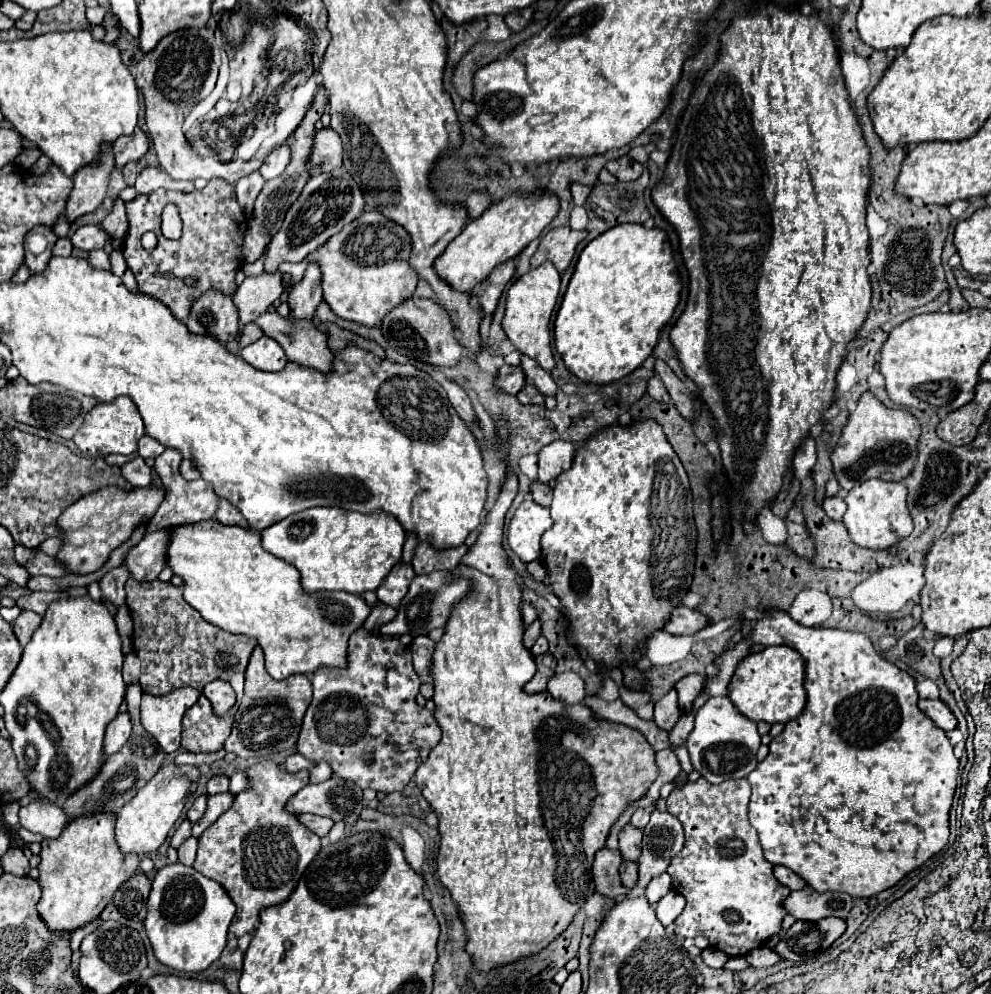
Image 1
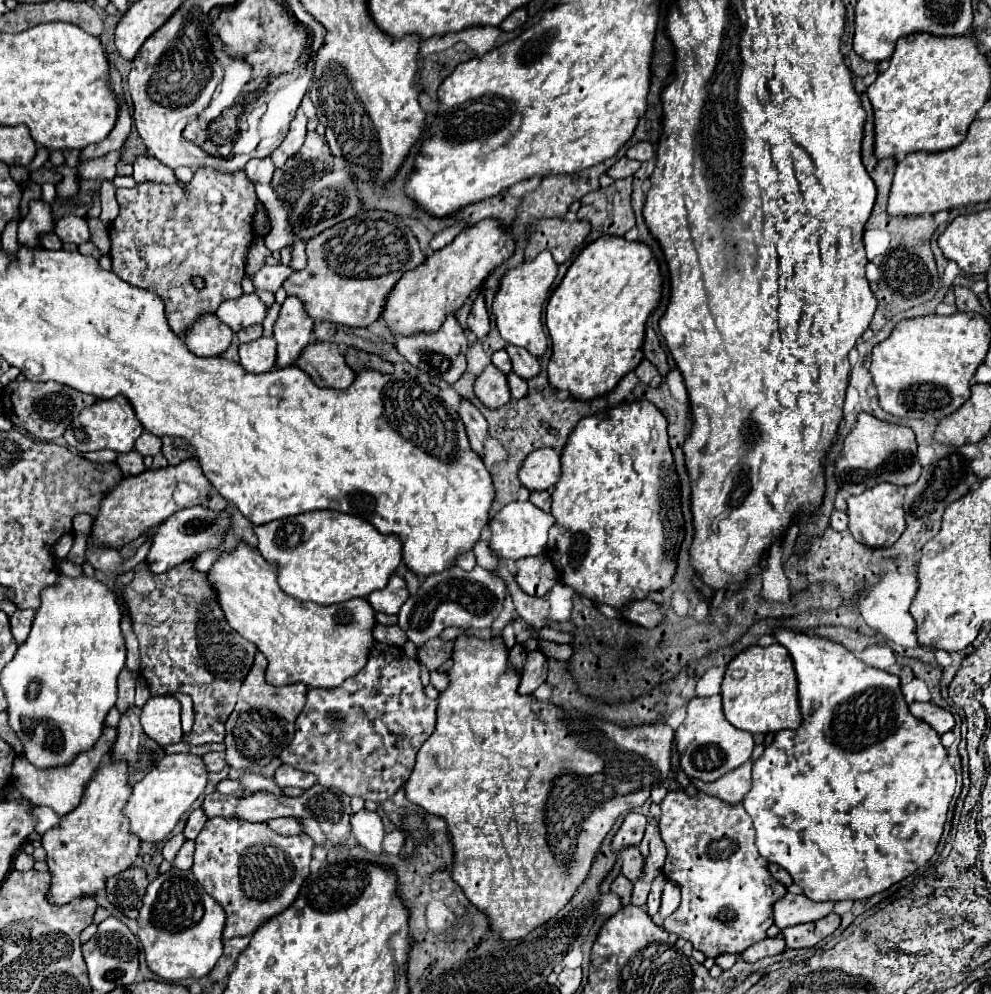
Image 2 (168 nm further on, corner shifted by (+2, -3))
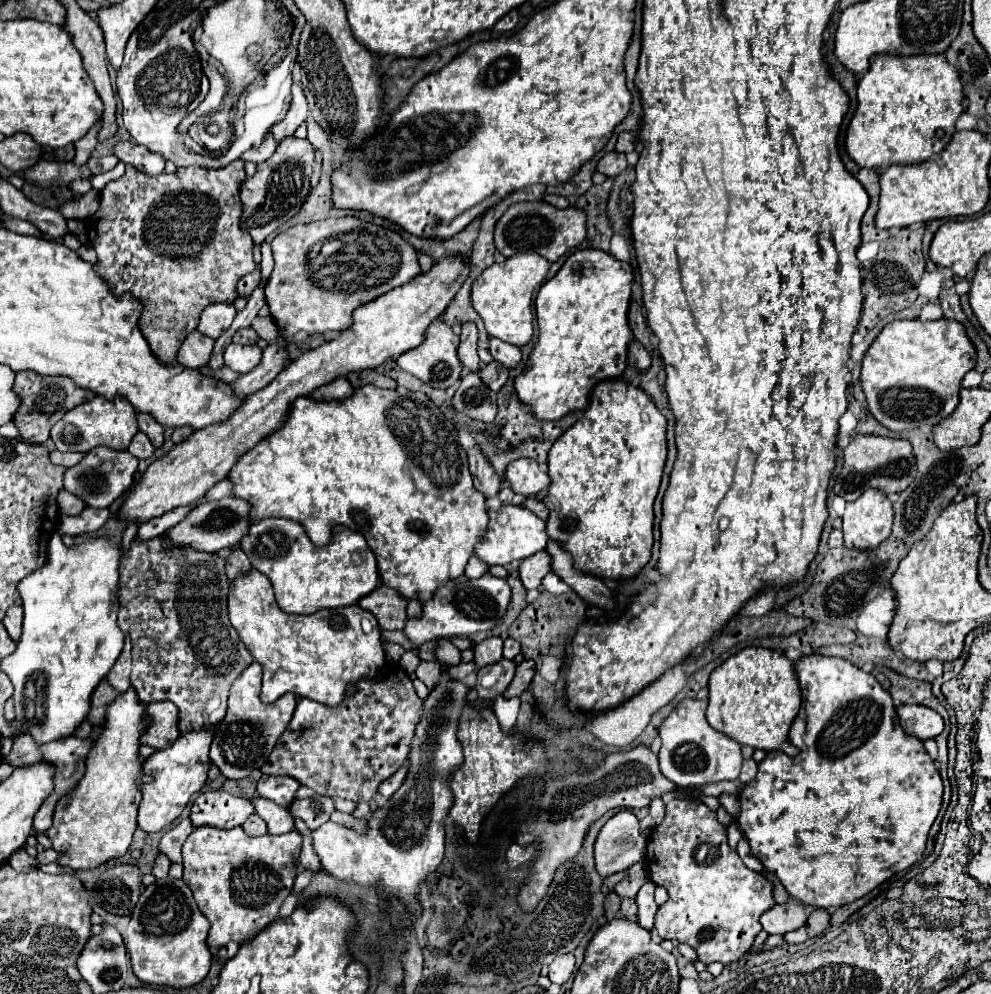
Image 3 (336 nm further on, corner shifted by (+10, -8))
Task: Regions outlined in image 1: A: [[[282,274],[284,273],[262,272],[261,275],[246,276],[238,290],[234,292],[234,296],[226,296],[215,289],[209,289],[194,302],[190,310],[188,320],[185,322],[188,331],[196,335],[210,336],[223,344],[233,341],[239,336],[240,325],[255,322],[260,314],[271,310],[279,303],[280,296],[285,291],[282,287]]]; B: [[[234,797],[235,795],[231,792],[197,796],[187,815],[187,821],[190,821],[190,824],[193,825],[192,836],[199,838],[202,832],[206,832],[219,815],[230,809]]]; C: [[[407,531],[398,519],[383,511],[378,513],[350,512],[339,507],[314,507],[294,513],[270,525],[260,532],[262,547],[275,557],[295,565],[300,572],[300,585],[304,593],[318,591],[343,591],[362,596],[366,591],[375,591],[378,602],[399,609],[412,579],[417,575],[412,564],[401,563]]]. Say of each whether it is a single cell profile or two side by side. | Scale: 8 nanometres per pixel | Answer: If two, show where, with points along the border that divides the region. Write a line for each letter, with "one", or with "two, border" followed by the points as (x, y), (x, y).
A: two, border (232, 296), (231, 300), (237, 311), (240, 324)
B: two, border (207, 796), (204, 814), (193, 825)
C: two, border (400, 562), (389, 571), (375, 591)

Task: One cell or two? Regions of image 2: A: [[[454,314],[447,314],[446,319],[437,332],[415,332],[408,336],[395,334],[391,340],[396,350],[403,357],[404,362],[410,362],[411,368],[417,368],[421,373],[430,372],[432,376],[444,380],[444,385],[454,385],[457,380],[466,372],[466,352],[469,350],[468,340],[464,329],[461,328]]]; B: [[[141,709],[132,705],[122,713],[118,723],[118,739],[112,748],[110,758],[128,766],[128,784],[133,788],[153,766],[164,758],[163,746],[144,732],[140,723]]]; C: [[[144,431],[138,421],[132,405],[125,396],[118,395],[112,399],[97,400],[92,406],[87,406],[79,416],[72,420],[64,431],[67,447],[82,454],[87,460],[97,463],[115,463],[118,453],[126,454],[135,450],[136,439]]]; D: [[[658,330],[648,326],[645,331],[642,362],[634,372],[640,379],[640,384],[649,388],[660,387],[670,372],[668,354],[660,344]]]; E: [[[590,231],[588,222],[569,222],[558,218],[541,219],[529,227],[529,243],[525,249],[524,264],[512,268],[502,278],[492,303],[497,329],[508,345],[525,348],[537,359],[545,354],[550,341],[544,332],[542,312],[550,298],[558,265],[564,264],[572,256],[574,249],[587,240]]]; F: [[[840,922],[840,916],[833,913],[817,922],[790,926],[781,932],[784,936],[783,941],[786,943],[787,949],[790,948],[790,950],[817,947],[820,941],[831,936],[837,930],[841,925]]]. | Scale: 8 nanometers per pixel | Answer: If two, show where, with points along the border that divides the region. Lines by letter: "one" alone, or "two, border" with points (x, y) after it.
A: one
B: one
C: two, border (117, 453), (105, 448), (82, 454)
D: two, border (644, 359), (657, 370), (663, 379)
E: two, border (524, 261), (530, 261), (540, 251), (546, 249), (558, 264)
F: one

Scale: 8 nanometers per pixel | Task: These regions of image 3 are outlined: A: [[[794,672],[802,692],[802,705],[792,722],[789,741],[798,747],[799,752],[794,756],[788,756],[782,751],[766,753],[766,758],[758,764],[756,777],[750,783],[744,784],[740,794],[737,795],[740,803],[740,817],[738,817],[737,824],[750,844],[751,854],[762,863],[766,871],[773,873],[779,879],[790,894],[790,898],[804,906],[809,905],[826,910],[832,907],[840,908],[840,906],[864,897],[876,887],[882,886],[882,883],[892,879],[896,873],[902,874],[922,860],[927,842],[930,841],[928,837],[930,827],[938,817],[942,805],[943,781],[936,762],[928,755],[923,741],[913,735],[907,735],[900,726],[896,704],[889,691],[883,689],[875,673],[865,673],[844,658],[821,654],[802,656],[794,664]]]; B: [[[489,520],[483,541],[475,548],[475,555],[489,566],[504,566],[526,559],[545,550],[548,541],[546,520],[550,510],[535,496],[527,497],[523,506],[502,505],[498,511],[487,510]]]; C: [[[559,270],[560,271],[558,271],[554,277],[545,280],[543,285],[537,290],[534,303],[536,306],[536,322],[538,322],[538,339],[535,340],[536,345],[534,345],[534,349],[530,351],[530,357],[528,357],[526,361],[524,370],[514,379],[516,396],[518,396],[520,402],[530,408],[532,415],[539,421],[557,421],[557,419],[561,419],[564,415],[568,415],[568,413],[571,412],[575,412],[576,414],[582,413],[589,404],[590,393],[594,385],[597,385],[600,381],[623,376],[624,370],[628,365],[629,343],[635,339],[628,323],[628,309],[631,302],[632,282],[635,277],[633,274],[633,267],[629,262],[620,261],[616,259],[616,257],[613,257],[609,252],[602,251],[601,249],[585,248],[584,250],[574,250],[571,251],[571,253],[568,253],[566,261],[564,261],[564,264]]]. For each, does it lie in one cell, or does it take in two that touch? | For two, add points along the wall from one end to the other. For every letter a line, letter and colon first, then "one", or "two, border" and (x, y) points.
A: one
B: two, border (522, 506), (525, 506), (545, 522)
C: one

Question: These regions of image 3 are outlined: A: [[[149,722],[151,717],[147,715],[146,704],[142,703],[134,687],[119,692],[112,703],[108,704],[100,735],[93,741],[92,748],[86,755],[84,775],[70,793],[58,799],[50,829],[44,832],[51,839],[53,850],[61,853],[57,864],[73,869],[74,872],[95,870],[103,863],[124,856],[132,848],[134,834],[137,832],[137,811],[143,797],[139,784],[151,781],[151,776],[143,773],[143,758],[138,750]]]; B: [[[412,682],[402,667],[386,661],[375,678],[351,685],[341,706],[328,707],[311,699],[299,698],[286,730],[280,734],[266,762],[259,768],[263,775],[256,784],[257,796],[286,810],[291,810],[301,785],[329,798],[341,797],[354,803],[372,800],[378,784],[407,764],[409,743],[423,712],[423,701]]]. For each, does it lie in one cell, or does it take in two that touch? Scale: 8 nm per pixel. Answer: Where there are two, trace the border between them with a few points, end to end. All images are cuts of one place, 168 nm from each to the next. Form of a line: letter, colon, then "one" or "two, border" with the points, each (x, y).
A: one
B: two, border (263, 775), (279, 774), (291, 776), (300, 786)

